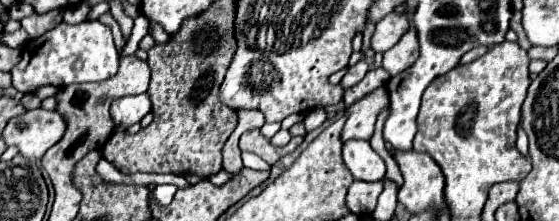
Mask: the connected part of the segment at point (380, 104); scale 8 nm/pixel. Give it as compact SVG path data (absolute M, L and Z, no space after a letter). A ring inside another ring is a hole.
M384 87L374 89L366 97L352 103L346 113L346 127L342 131L342 141L346 139L370 139L378 115L388 107L388 93Z

